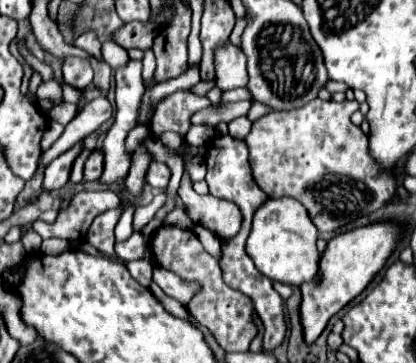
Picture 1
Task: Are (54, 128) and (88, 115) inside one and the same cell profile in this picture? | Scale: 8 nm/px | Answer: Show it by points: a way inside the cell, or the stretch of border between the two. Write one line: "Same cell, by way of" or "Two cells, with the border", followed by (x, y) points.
Two cells, with the border (41, 152), (47, 151), (48, 149), (50, 149), (50, 147), (52, 147), (52, 145), (60, 138), (60, 135), (64, 132), (65, 126)

